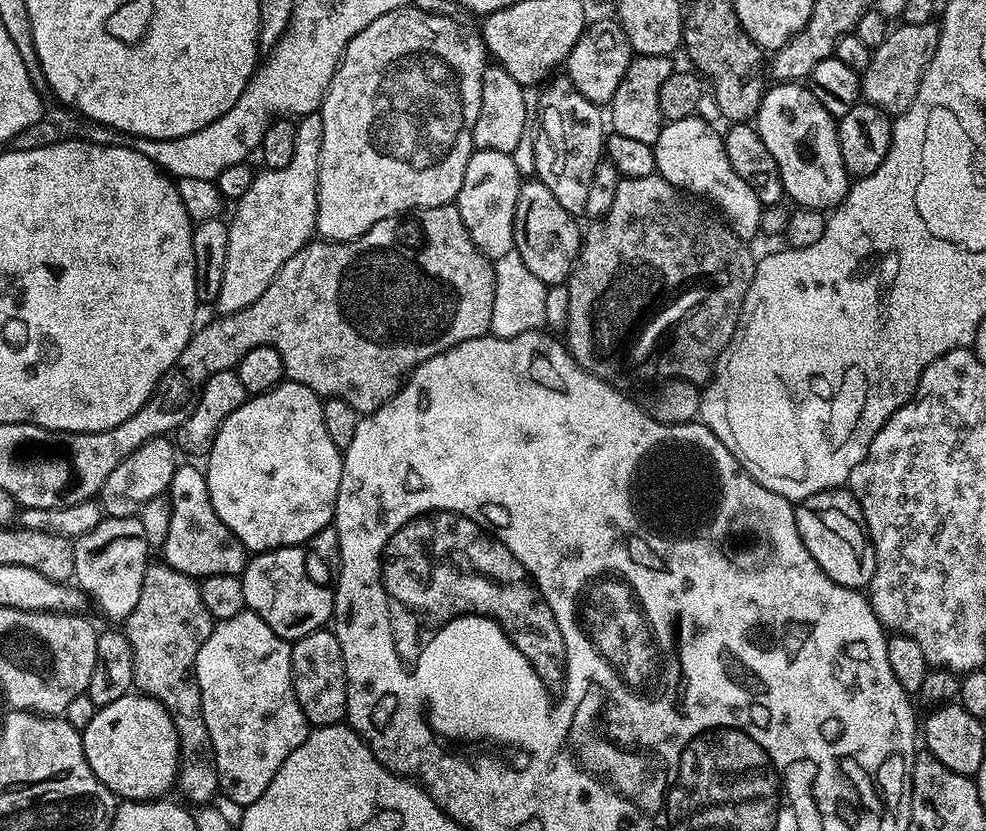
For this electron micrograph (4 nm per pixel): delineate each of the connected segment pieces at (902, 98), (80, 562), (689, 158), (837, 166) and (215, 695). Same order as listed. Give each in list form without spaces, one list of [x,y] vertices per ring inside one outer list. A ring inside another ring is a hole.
[[[935,23],[904,24],[899,27],[889,31],[882,46],[872,49],[870,62],[860,76],[863,99],[889,114],[903,114],[914,102],[926,66],[934,58],[934,50],[938,50],[940,41],[940,29]]]
[[[136,516],[101,518],[98,526],[86,534],[82,534],[72,545],[74,550],[74,584],[84,593],[89,601],[96,603],[96,608],[108,620],[123,622],[138,606],[138,594],[142,594],[142,578],[146,574],[150,557],[148,535],[144,532],[143,519]]]
[[[697,114],[665,123],[654,146],[659,179],[711,202],[722,213],[732,232],[738,234],[738,238],[752,242],[755,236],[761,235],[760,223],[765,205],[760,204],[754,190],[750,190],[750,186],[746,186],[746,182],[742,182],[742,178],[734,174],[734,166],[730,166],[730,158],[726,158],[723,135],[719,131],[716,133],[702,116]]]
[[[773,83],[760,99],[754,127],[762,142],[766,142],[766,150],[774,154],[785,197],[793,205],[831,210],[844,201],[850,187],[850,177],[842,162],[836,125],[837,121],[825,110],[822,102],[814,98],[811,87],[803,83]]]
[[[243,611],[234,618],[213,623],[210,638],[202,642],[196,659],[196,681],[202,698],[202,718],[210,730],[210,742],[218,766],[220,792],[239,806],[258,802],[266,794],[266,786],[274,782],[278,766],[306,742],[310,725],[302,706],[298,706],[296,691],[292,689],[292,644],[283,640],[256,612]]]

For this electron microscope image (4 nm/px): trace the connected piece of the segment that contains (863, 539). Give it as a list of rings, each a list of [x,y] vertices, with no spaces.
[[[847,490],[819,492],[799,501],[795,509],[798,534],[814,562],[843,588],[867,589],[876,573],[876,551],[868,536],[862,510],[852,493]]]

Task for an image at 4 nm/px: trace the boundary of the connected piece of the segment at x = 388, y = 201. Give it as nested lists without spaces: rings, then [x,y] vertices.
[[[409,6],[399,8],[390,14],[382,14],[382,18],[374,18],[362,34],[354,34],[354,38],[346,46],[344,56],[336,67],[334,78],[320,106],[322,118],[322,150],[320,165],[316,171],[316,232],[325,241],[339,242],[353,240],[370,226],[382,222],[382,218],[403,216],[405,212],[415,212],[418,208],[433,208],[455,201],[456,195],[462,190],[462,178],[466,178],[466,162],[470,162],[474,145],[472,131],[474,122],[478,122],[478,114],[482,106],[482,78],[486,67],[486,49],[481,40],[481,33],[463,28],[459,19],[452,19],[438,14],[424,13],[422,10]]]

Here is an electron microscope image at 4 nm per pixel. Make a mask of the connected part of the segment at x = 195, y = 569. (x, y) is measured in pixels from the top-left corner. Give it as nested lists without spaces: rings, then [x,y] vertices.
[[[181,463],[176,469],[166,493],[171,505],[169,529],[162,545],[163,563],[174,570],[193,578],[203,578],[214,574],[230,574],[240,576],[248,565],[250,553],[244,544],[218,518],[214,510],[214,502],[210,502],[208,478],[192,464]]]

